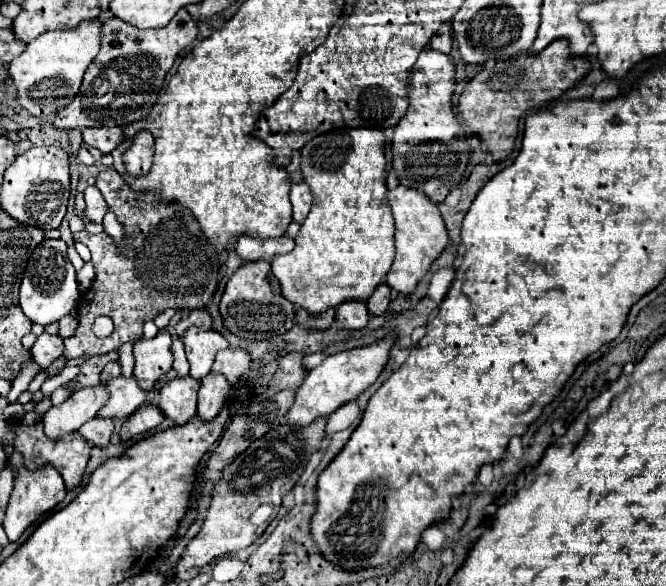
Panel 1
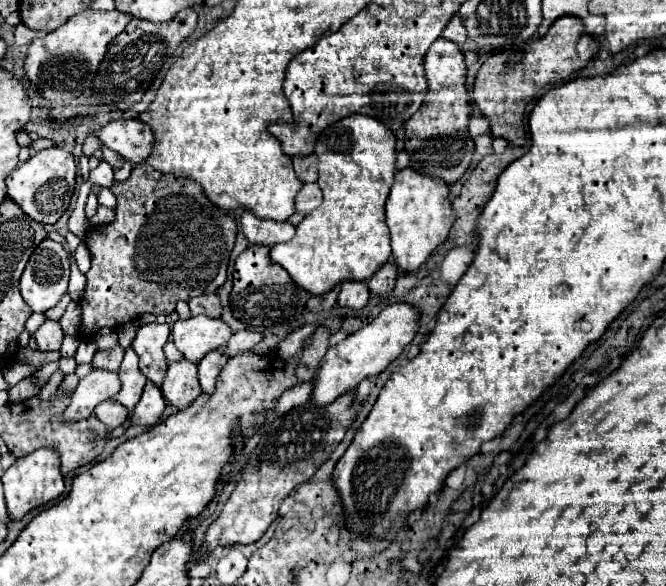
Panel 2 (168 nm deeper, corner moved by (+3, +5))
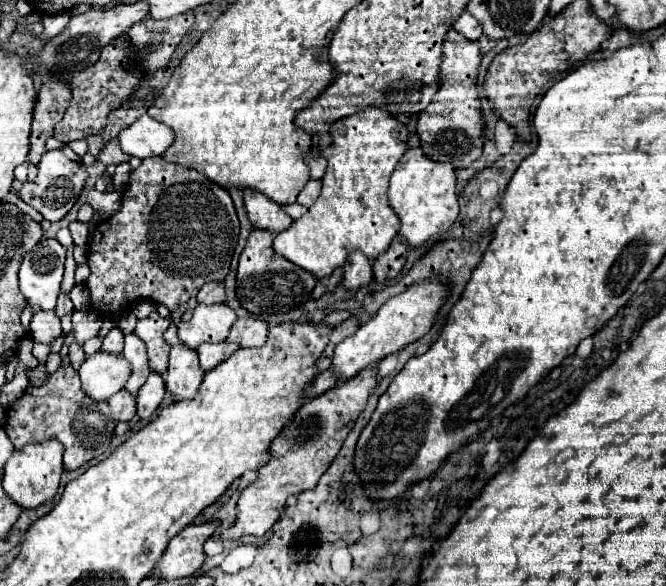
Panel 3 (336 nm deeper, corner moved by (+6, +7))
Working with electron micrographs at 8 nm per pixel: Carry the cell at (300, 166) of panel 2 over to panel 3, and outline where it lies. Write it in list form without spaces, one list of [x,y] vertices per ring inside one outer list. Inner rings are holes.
[[[311,157],[309,167],[311,167],[311,179],[321,179],[325,175],[327,161],[325,161],[325,157]]]

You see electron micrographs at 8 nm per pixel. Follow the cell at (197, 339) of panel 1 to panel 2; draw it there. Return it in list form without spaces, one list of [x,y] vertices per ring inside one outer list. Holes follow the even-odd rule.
[[[206,315],[178,319],[172,327],[172,339],[176,349],[190,363],[198,363],[206,353],[224,347],[232,331],[222,319],[212,319]]]

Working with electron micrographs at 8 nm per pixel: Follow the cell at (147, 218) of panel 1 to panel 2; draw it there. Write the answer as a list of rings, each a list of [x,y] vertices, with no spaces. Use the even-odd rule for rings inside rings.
[[[136,165],[130,177],[126,181],[114,181],[110,191],[118,201],[116,219],[92,229],[84,239],[92,257],[92,267],[86,273],[88,287],[80,299],[80,333],[86,337],[94,337],[102,329],[118,329],[142,313],[170,315],[180,299],[190,301],[202,293],[216,293],[226,281],[228,259],[236,239],[234,217],[222,215],[194,181],[176,179],[172,175],[164,177],[150,165]]]

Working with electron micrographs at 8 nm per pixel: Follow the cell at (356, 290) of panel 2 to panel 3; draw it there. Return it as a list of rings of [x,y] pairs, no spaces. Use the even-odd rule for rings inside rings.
[[[361,251],[349,253],[349,259],[345,261],[343,269],[345,269],[345,275],[343,275],[345,289],[361,289],[369,285],[369,281],[373,279],[371,261],[365,255],[361,255]]]

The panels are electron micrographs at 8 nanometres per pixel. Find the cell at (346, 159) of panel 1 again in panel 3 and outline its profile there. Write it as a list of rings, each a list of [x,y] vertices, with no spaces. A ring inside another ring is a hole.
[[[367,109],[353,113],[331,127],[333,143],[323,149],[329,161],[319,199],[287,231],[275,237],[273,249],[317,279],[341,267],[351,251],[363,251],[369,259],[381,255],[397,235],[401,221],[389,207],[389,177],[407,151],[409,129],[391,113]]]

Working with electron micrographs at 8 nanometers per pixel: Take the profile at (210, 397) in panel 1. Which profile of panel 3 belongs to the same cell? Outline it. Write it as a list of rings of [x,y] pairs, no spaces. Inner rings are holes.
[[[203,343],[197,353],[199,353],[199,361],[201,361],[201,369],[209,371],[213,369],[217,363],[225,361],[227,357],[231,357],[237,351],[237,343]]]

